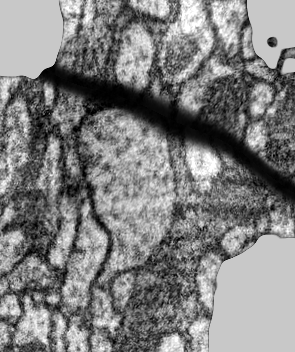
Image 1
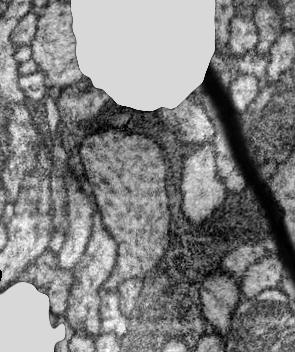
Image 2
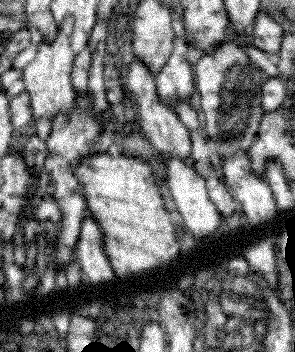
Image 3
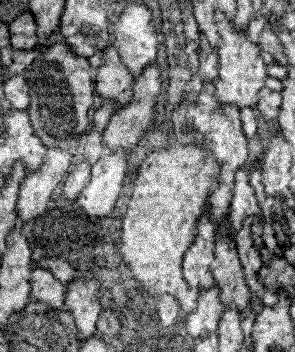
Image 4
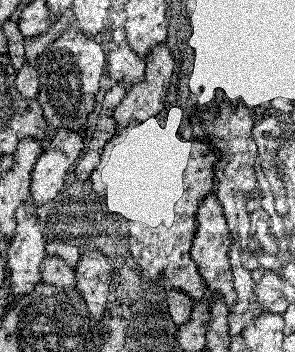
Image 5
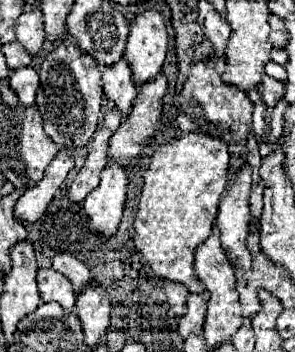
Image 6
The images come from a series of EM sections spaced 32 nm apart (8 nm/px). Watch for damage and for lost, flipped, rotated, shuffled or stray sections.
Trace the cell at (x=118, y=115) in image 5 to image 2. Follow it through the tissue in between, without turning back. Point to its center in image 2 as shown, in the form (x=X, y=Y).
(x=182, y=115)

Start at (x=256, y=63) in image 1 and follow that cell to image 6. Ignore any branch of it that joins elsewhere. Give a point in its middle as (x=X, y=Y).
(x=16, y=59)

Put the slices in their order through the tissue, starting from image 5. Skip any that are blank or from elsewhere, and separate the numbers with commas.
5, 3, 4, 1, 2, 6

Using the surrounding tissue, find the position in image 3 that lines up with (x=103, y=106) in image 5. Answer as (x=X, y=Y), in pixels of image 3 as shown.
(x=199, y=124)

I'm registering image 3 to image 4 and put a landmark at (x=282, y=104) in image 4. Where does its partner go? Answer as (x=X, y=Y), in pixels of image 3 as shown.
(x=9, y=109)

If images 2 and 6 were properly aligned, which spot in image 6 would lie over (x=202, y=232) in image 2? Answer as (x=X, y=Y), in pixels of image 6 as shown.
(x=101, y=236)

